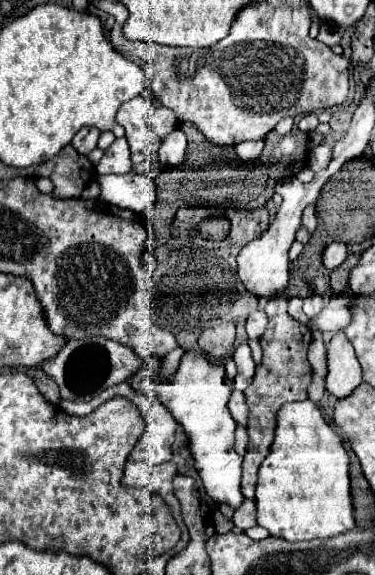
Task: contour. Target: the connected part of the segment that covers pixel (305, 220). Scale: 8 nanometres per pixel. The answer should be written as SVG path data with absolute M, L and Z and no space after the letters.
M308 206L302 214L302 226L312 234L316 230L316 212L314 212L314 206Z

